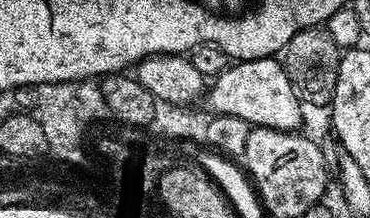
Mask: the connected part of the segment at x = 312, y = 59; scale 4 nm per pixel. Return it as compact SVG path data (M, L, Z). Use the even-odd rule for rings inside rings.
M317 26L294 34L294 38L286 42L279 57L281 66L286 70L286 78L290 78L290 86L294 86L294 94L304 115L303 131L317 142L323 141L330 132L329 109L334 98L334 86L338 82L341 52L334 38L330 38L327 27Z

